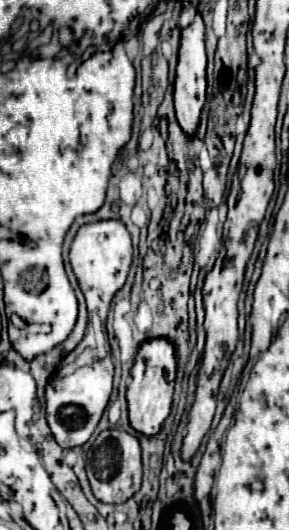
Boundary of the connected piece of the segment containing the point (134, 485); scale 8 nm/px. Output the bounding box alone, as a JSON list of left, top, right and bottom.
[87,429,143,503]

